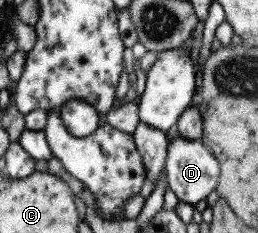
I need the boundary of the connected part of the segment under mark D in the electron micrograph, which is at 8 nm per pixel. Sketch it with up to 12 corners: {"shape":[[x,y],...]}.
{"shape":[[198,139],[168,144],[166,178],[196,206],[219,182],[217,160]]}

